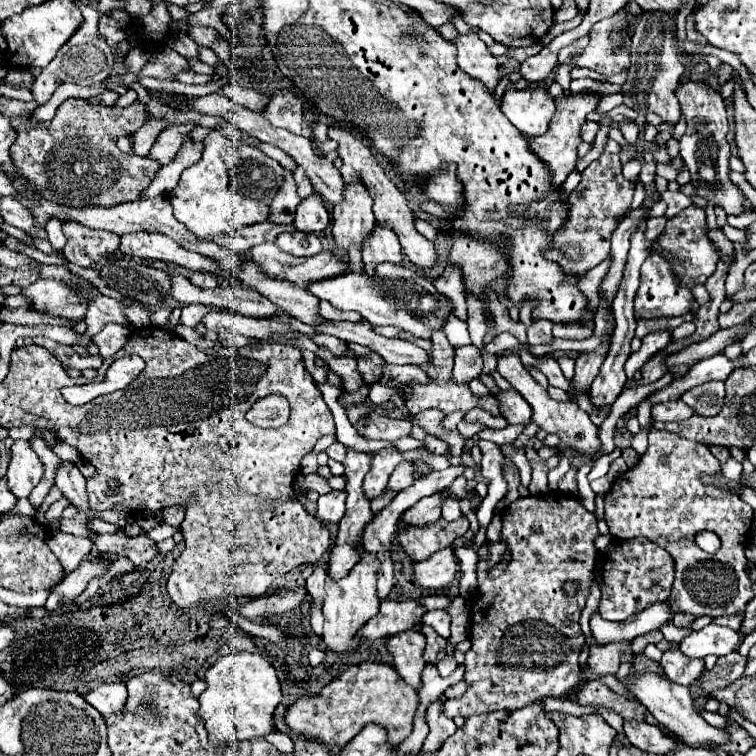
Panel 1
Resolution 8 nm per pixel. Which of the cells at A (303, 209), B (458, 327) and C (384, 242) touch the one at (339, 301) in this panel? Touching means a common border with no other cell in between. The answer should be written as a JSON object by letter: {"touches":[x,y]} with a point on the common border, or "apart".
{"A":"apart","B":{"touches":[447,319]},"C":{"touches":[377,270]}}

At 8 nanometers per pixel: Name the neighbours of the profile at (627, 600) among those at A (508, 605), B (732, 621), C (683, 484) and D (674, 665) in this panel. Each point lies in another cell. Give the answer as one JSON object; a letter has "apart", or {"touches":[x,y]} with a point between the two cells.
{"A":{"touches":[595,565]},"B":"apart","C":{"touches":[662,548]},"D":"apart"}

